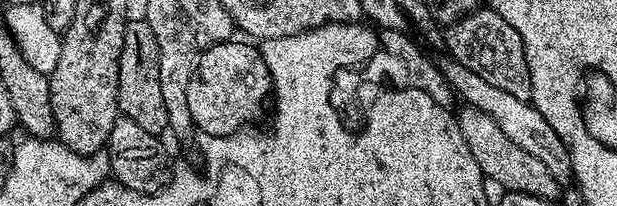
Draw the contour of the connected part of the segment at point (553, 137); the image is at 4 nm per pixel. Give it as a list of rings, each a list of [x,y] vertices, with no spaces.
[[[450,57],[438,60],[437,66],[443,76],[447,78],[447,84],[451,86],[452,92],[458,98],[460,95],[466,106],[481,109],[481,113],[493,117],[497,129],[501,129],[501,133],[505,133],[505,137],[509,137],[509,141],[513,141],[513,145],[521,145],[521,149],[525,149],[525,153],[537,157],[537,161],[545,164],[545,169],[549,169],[549,173],[553,173],[555,179],[566,181],[566,179],[572,178],[571,154],[568,153],[559,134],[545,121],[545,117],[541,117],[541,113],[531,102],[527,99],[513,97],[511,94],[505,93],[505,89],[497,89],[497,85],[489,85],[489,81],[477,77],[477,73],[473,73],[473,69],[465,69],[465,65],[461,65]]]

